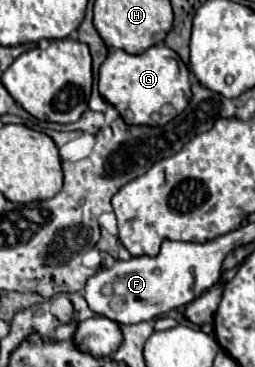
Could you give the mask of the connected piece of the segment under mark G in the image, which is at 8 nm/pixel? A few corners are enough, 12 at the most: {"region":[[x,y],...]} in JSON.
{"region":[[167,45],[113,49],[99,93],[131,125],[166,125],[191,99]]}

